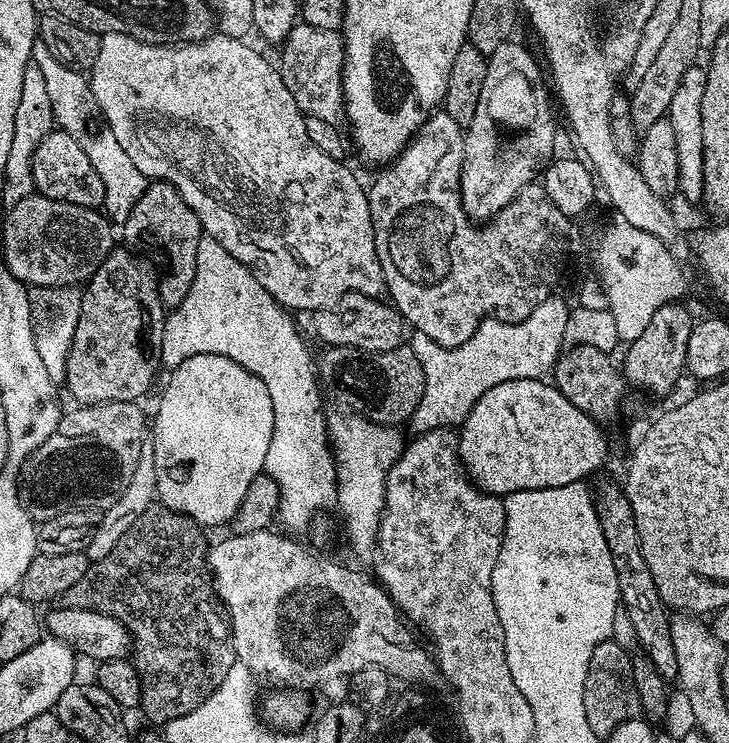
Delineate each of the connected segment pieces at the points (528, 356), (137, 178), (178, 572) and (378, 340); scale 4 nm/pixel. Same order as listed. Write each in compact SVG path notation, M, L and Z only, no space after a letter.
M553 294L548 297L546 302L542 302L538 306L538 310L534 310L534 314L530 314L525 320L519 320L517 324L511 324L505 320L483 320L478 326L478 330L474 330L474 334L470 334L470 338L466 342L462 342L462 346L453 348L438 346L438 342L426 338L426 334L413 331L410 336L410 347L414 350L418 362L422 362L422 374L424 375L422 402L418 406L418 410L414 410L410 421L413 433L419 434L441 426L463 424L474 404L478 402L478 398L482 398L482 394L486 394L486 390L491 390L502 382L538 380L547 377L555 368L556 360L565 347L564 335L569 313L570 305L568 306L560 294Z
M38 38L32 47L31 63L36 64L38 70L42 70L46 90L52 99L52 118L55 127L59 131L69 132L71 136L79 138L82 150L86 150L86 158L90 158L98 178L102 178L102 186L106 186L103 207L106 209L107 215L113 221L122 222L128 217L128 209L136 205L138 198L148 188L149 181L142 174L142 170L138 170L138 166L134 166L134 162L127 156L126 150L122 150L122 146L118 146L118 142L112 137L111 132L101 130L97 136L84 136L88 132L88 115L94 112L92 85L89 77L85 73L58 62L58 58L54 58L54 54L50 54L50 46L46 46L46 42L42 42Z
M163 506L150 507L132 523L126 534L122 534L122 538L118 538L118 546L114 546L106 558L89 563L84 577L70 586L62 597L63 607L101 612L118 618L118 622L126 626L132 638L130 659L136 665L142 686L139 711L157 726L174 722L174 718L182 718L182 714L190 714L190 710L222 686L222 678L226 678L230 666L237 663L226 609L212 587L206 567L210 544L204 541L204 535L205 529L189 516Z
M351 292L334 306L311 313L312 328L321 345L333 348L357 348L363 352L385 352L401 347L406 340L404 317L387 299Z

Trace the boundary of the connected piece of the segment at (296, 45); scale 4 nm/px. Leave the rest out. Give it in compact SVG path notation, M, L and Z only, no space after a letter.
M297 22L283 40L280 49L280 77L282 82L286 82L286 90L290 90L301 112L305 117L322 118L325 122L339 125L345 119L343 35Z

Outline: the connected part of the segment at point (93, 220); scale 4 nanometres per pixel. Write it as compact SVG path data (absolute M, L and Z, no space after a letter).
M33 194L11 205L4 216L3 267L32 288L80 286L92 279L114 247L109 217L103 211Z

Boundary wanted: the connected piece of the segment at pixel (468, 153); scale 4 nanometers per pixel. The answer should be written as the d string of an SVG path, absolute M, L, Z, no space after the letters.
M508 39L508 41L506 41L504 45L500 45L496 50L494 50L492 56L488 57L488 65L486 66L486 82L482 82L482 94L478 94L478 110L474 110L474 118L466 126L466 131L464 134L464 161L462 162L462 174L460 175L460 197L462 198L462 206L464 207L465 214L467 214L468 219L473 222L487 222L491 220L492 217L497 216L497 214L501 212L501 210L503 210L503 208L505 208L505 206L508 205L510 202L514 202L514 198L517 196L517 194L519 194L519 192L522 191L522 189L524 189L527 184L533 183L533 181L535 181L537 177L539 177L541 173L543 173L544 169L548 167L550 161L553 159L554 156L554 153L552 153L552 151L554 151L556 148L556 120L554 117L552 117L552 104L550 101L548 101L548 90L550 94L550 88L549 85L546 83L545 73L542 71L542 68L542 73L540 73L540 68L538 65L536 65L535 58L532 57L531 54L528 53L522 45L515 44L515 42L515 39Z

